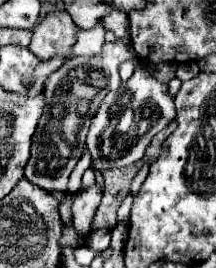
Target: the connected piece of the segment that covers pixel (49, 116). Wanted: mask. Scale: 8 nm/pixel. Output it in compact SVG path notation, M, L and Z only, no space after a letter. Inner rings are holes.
M115 40L115 42L105 42L103 50L99 56L91 58L69 58L57 72L53 72L47 82L45 82L45 114L41 116L41 122L35 130L33 136L33 146L31 146L31 158L25 166L25 178L51 192L59 190L65 192L67 188L67 178L75 164L81 158L81 152L85 148L85 136L91 118L99 110L99 102L111 92L119 90L121 78L119 78L119 66L127 60L133 60L139 64L139 54L135 54L135 48L129 46L125 40ZM81 64L91 68L91 70L103 70L103 72L81 72Z

